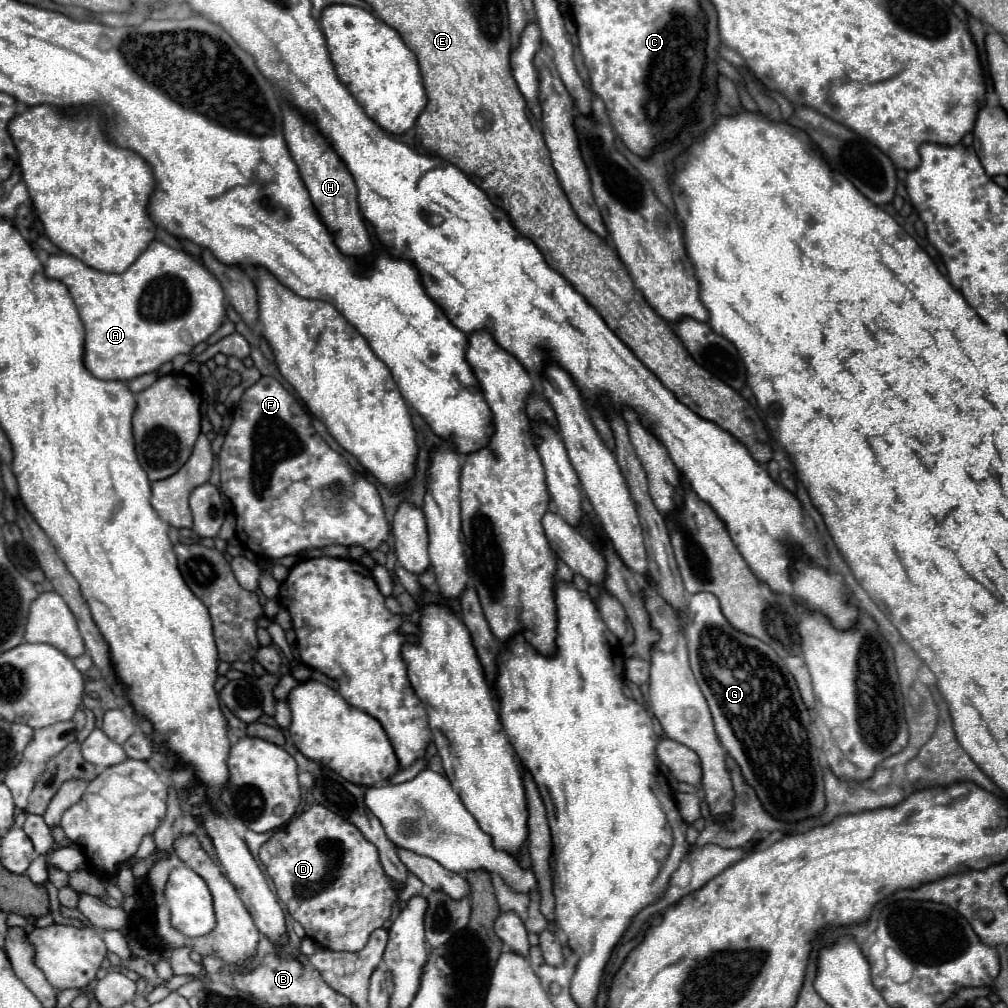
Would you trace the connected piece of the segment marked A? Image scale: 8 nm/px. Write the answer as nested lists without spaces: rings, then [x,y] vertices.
[[[152,241],[148,249],[134,261],[134,265],[120,275],[96,271],[68,253],[50,255],[44,273],[50,279],[62,281],[70,289],[86,329],[84,365],[98,379],[130,381],[134,377],[152,373],[160,365],[172,361],[176,355],[190,355],[194,347],[216,333],[226,319],[224,289],[220,281],[186,251],[168,247],[160,241]]]

